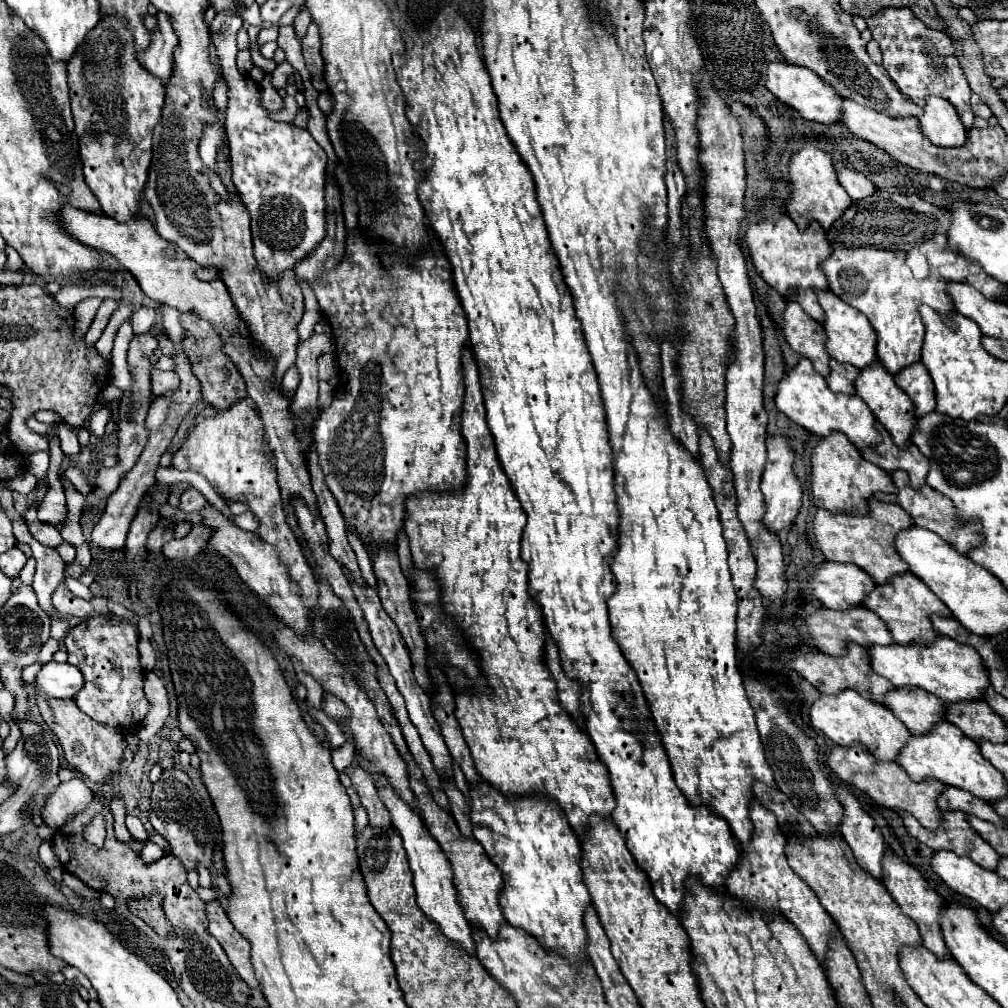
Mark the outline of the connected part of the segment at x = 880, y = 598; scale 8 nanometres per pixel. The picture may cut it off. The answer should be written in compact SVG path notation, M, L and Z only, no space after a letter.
M914 574L894 576L888 584L876 586L874 592L864 600L864 606L868 610L872 610L874 614L878 614L888 624L888 630L890 630L892 638L896 640L896 644L910 644L912 642L912 644L928 646L938 636L932 628L930 616L938 614L938 616L952 618L952 612L948 610L948 606Z

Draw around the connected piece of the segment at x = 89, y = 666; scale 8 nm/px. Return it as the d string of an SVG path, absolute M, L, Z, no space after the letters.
M112 612L98 614L94 618L78 622L64 638L64 646L68 650L68 662L78 666L80 672L86 678L84 688L76 694L76 704L78 708L94 718L96 722L120 728L120 724L140 724L150 708L144 692L142 692L142 680L144 672L138 666L138 642L140 642L140 632L138 632L138 618L126 620L122 616L116 616Z

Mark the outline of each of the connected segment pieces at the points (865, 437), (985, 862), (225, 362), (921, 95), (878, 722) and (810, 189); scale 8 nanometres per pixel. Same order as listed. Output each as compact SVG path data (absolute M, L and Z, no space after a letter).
M802 358L798 366L786 374L780 384L778 384L778 394L776 394L776 406L782 414L786 414L790 420L800 424L802 428L818 434L818 436L830 436L832 432L842 432L858 446L858 450L864 450L868 446L876 446L882 442L882 436L874 428L874 414L866 406L866 402L858 396L844 396L844 394L834 394L828 386L826 380L814 370L812 362Z
M944 812L940 830L936 832L922 828L918 820L910 814L902 814L902 820L910 836L914 836L918 842L926 844L932 850L952 850L960 856L972 858L986 870L996 870L1000 862L996 850L990 844L986 844L976 830L972 830L964 812Z
M182 314L180 324L184 324L184 354L188 356L192 364L192 372L198 378L202 386L202 396L210 406L216 406L218 410L224 410L226 406L232 406L238 398L246 398L246 386L240 372L236 372L236 366L224 356L220 338L216 338L216 332L204 322L202 318L196 318L196 314Z
M882 8L866 18L872 38L880 44L884 56L884 68L896 82L896 86L918 106L924 106L926 98L936 94L946 98L960 114L966 128L972 128L974 114L970 112L970 86L958 64L952 40L944 32L928 30L908 8Z
M846 690L836 696L822 694L810 708L810 720L834 744L838 746L862 744L874 758L882 762L896 762L902 748L906 746L906 740L910 738L910 730L884 704L866 700L854 690Z
M810 142L804 144L800 152L796 152L790 160L790 186L792 186L792 198L786 202L788 216L796 222L800 230L806 230L810 222L820 222L824 230L828 230L842 214L852 206L850 196L842 190L836 170L832 166L832 160L826 152L814 148Z

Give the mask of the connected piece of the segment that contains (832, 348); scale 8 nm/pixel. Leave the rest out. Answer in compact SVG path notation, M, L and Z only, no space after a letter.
M818 292L818 300L826 312L824 328L826 328L826 336L828 336L828 340L826 340L828 354L834 360L852 364L860 370L870 366L876 360L876 332L874 332L872 324L868 322L868 318L862 312L858 312L854 306L848 306L846 302L842 302L832 292Z

